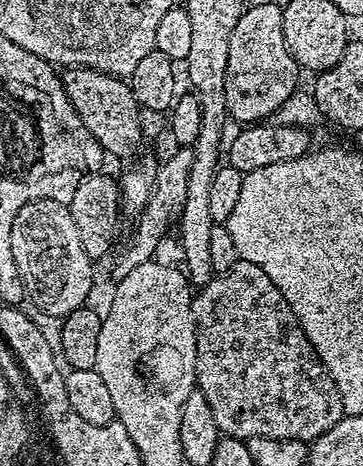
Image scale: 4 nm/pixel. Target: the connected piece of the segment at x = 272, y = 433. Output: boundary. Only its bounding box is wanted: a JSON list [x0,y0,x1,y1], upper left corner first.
[193,259,343,441]

